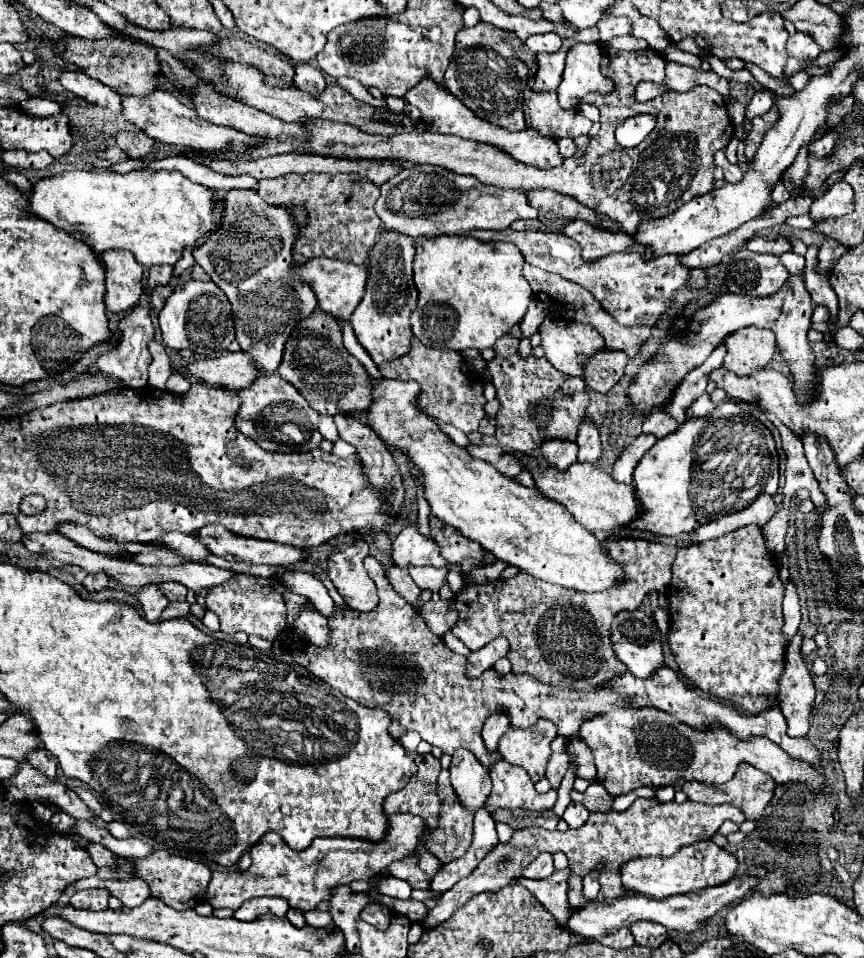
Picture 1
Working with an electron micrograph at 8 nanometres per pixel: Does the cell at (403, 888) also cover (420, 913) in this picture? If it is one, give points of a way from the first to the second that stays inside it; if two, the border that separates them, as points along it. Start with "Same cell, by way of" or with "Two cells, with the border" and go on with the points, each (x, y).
Two cells, with the border (374, 888), (376, 890), (376, 893), (379, 893), (383, 896), (388, 896), (394, 899), (401, 900), (406, 900), (410, 898)

